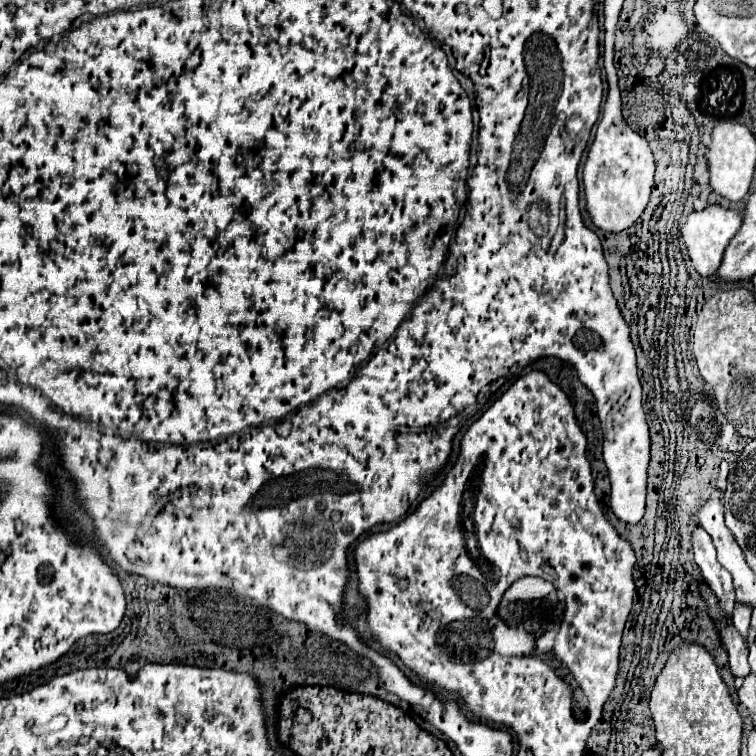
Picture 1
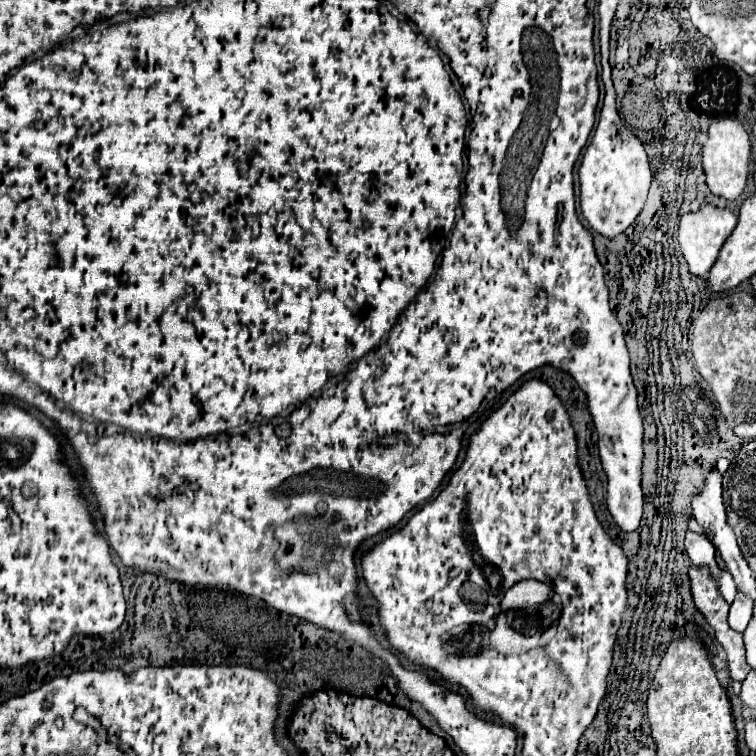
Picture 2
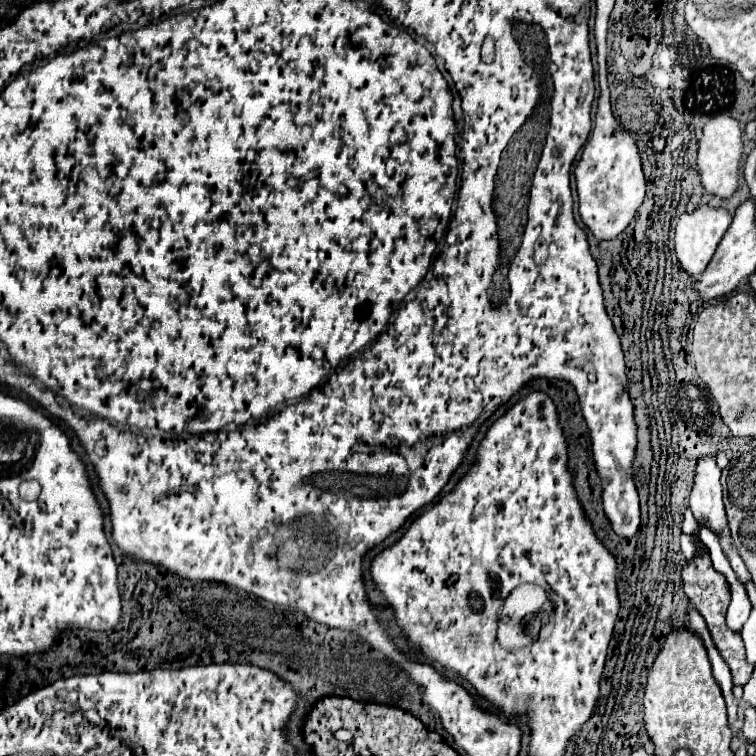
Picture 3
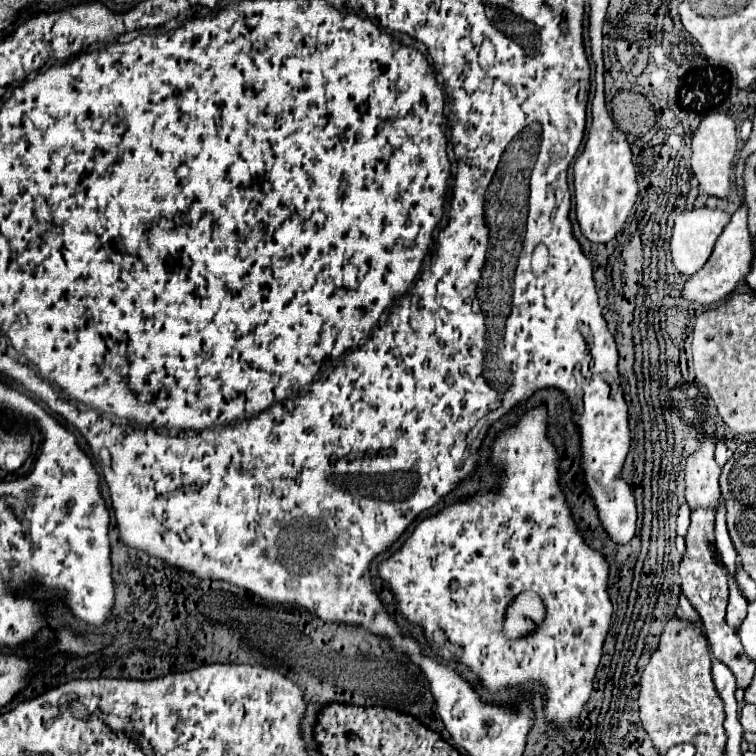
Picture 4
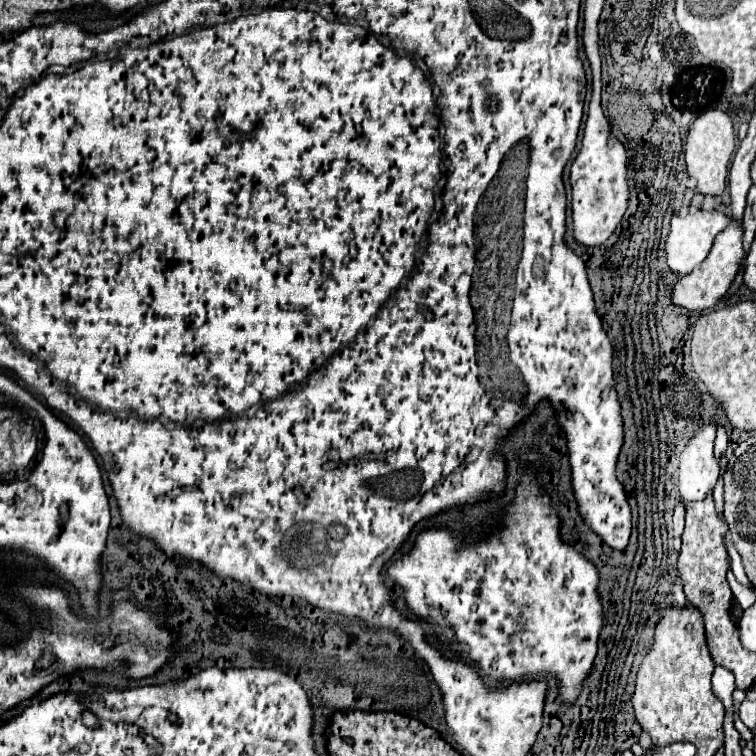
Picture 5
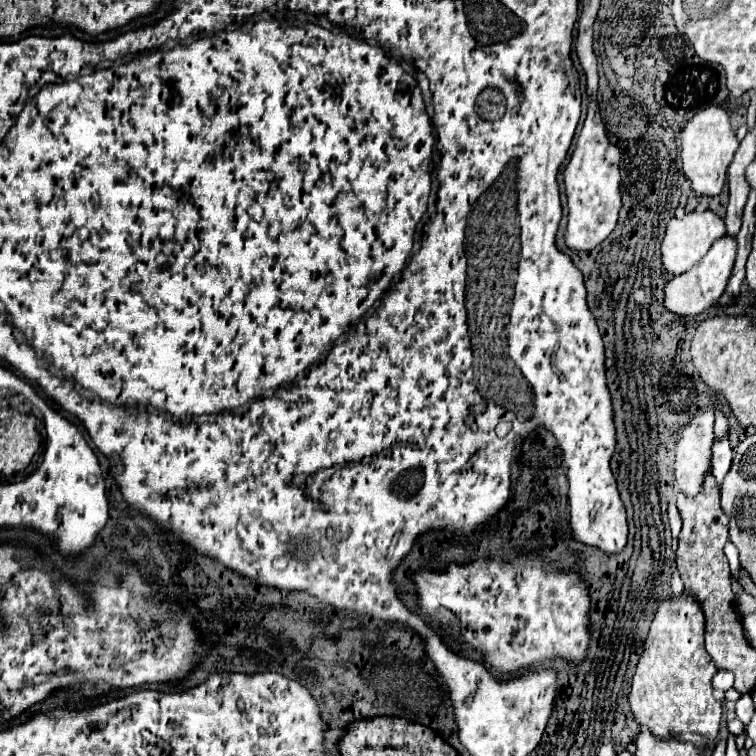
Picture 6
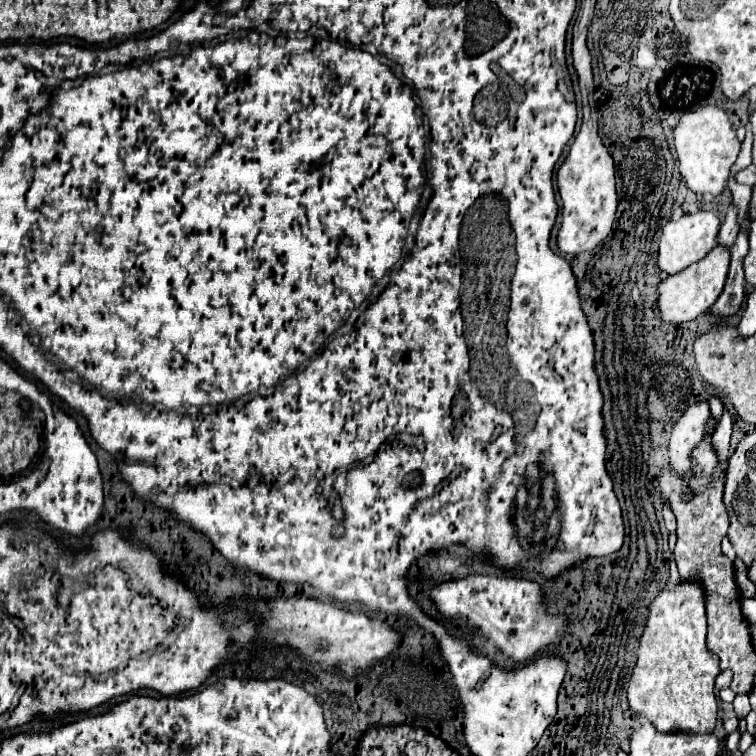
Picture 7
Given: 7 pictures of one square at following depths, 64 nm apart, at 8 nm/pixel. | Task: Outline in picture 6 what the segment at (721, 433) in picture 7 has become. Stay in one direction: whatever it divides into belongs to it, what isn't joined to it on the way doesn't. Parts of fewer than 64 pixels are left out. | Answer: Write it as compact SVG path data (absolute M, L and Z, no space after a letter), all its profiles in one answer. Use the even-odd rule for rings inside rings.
M728 438L724 440L714 440L714 446L712 446L712 474L716 476L716 484L721 487L721 484L730 468L730 462L732 462L732 448L728 444Z

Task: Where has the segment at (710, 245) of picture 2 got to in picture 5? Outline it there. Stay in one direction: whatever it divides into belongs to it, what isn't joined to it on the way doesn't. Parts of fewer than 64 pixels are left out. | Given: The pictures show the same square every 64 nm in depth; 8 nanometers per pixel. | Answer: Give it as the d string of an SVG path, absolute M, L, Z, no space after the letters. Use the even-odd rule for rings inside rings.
M696 210L688 216L672 216L670 236L666 240L666 258L670 270L674 270L678 276L688 276L698 264L702 264L712 248L712 242L716 234L720 234L730 224L730 218L718 210Z

